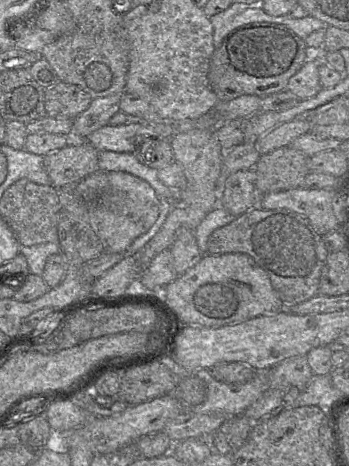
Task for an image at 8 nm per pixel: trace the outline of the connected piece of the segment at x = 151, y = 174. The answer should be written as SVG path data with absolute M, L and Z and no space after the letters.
M99 151L98 167L102 171L126 172L148 182L160 199L177 204L177 192L163 184L158 178L158 170L139 162L133 153Z

